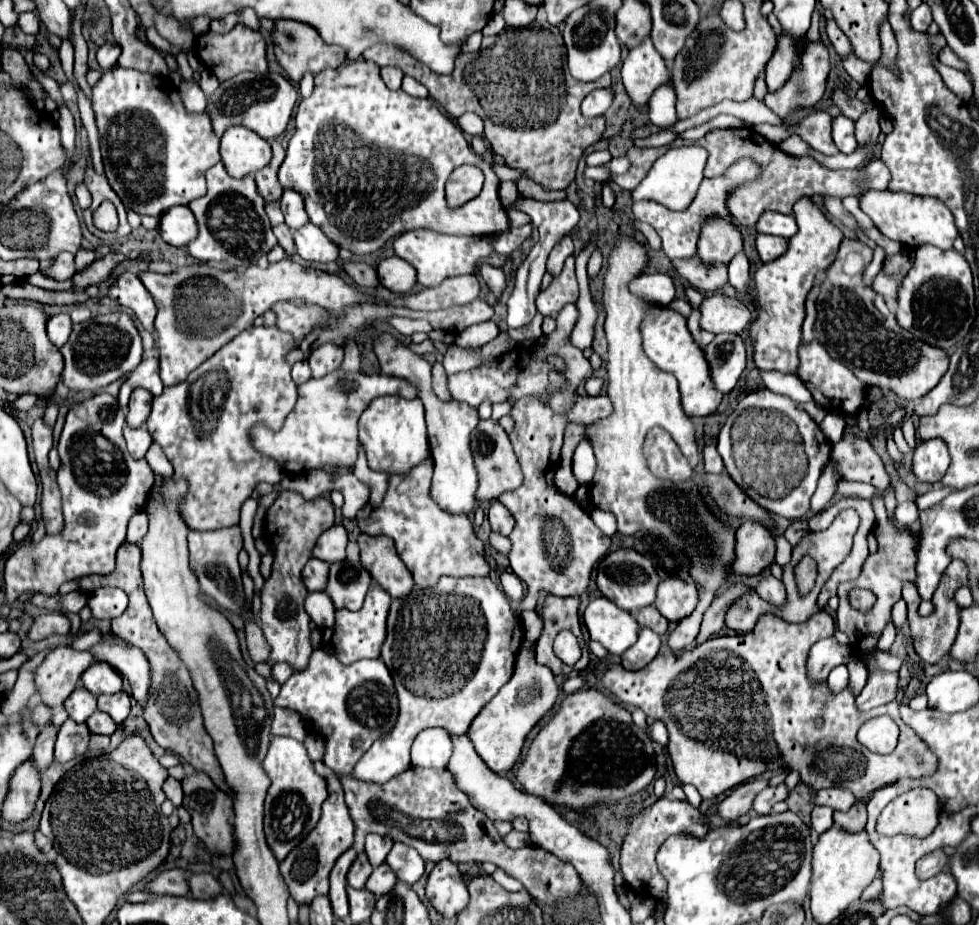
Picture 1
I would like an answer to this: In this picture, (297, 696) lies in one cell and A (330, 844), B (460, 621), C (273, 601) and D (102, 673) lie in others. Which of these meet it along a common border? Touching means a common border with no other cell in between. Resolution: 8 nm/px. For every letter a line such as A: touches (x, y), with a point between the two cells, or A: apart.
A: touches (330, 768)
B: touches (394, 689)
C: touches (307, 663)
D: apart

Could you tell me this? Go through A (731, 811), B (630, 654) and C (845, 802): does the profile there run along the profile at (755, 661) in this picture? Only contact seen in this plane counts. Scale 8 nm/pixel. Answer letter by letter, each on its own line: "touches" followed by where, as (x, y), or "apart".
A: touches (748, 780)
B: touches (640, 668)
C: touches (840, 786)

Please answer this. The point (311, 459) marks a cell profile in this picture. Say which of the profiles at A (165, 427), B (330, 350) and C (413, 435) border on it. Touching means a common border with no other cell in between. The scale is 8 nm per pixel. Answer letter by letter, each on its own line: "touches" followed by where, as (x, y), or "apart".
A: touches (272, 427)
B: touches (325, 374)
C: touches (369, 403)

